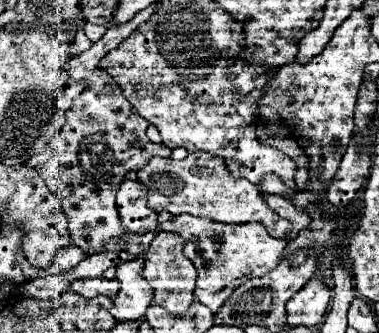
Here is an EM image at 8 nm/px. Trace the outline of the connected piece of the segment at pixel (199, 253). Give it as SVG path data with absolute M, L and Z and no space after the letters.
M182 215L160 223L160 229L180 233L184 237L184 255L198 271L194 295L212 311L224 305L224 301L242 281L262 277L264 273L276 269L286 247L284 239L270 237L262 225L216 225L216 221L204 217Z

